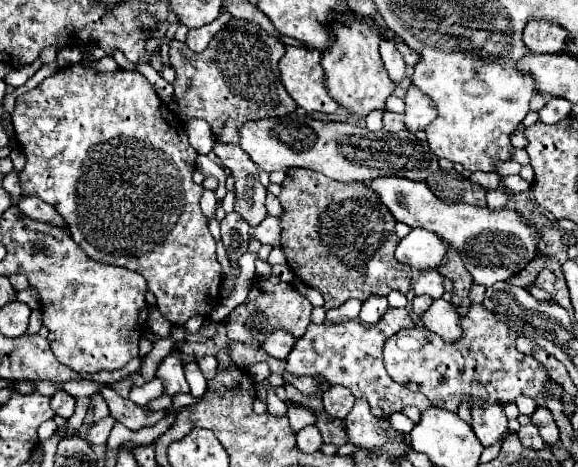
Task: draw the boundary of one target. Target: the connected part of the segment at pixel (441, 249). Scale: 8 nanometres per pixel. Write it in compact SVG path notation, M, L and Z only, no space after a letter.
M413 229L403 237L395 249L395 259L417 267L417 269L437 269L445 261L447 245L443 245L431 231Z

